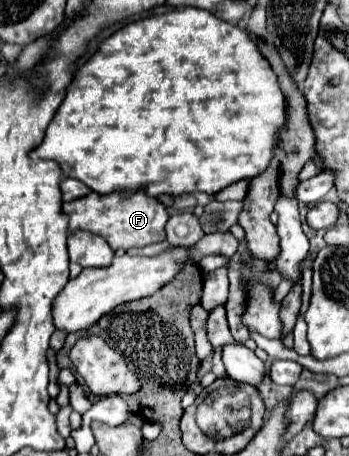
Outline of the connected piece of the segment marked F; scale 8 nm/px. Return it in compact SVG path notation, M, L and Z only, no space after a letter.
M143 192L133 194L131 198L123 198L121 194L87 194L77 198L75 202L63 204L63 214L69 218L69 234L77 230L87 230L91 234L103 236L111 250L129 250L129 248L143 248L155 242L165 240L165 222L169 218L167 208Z

